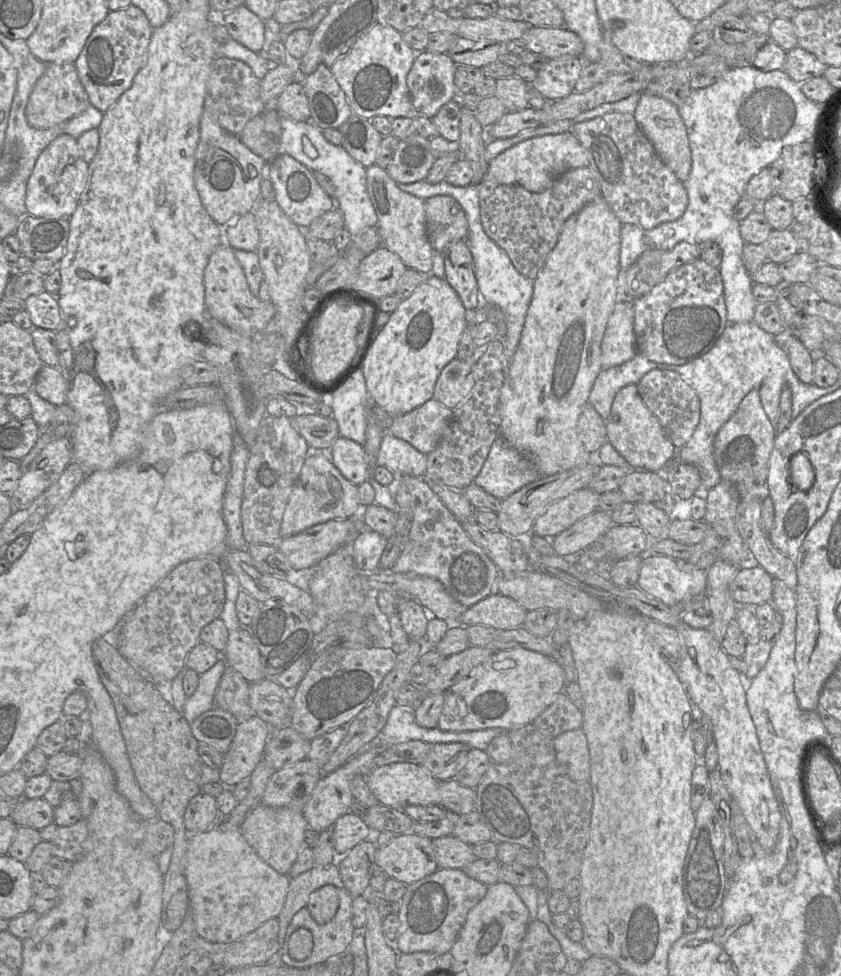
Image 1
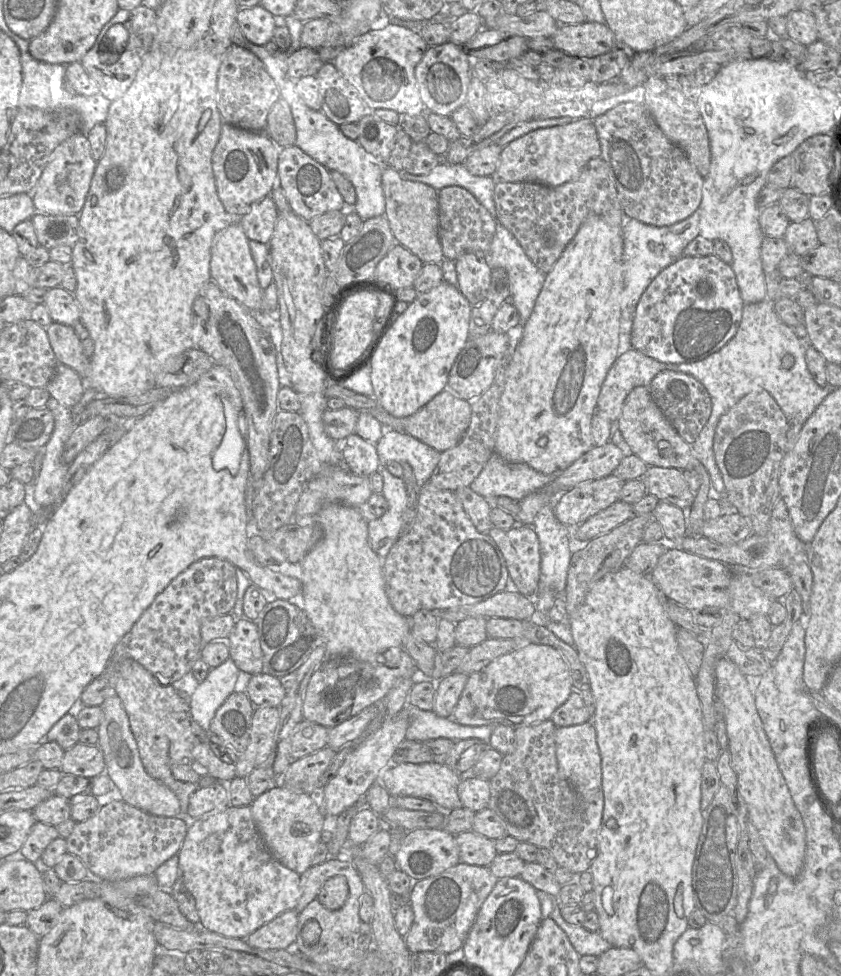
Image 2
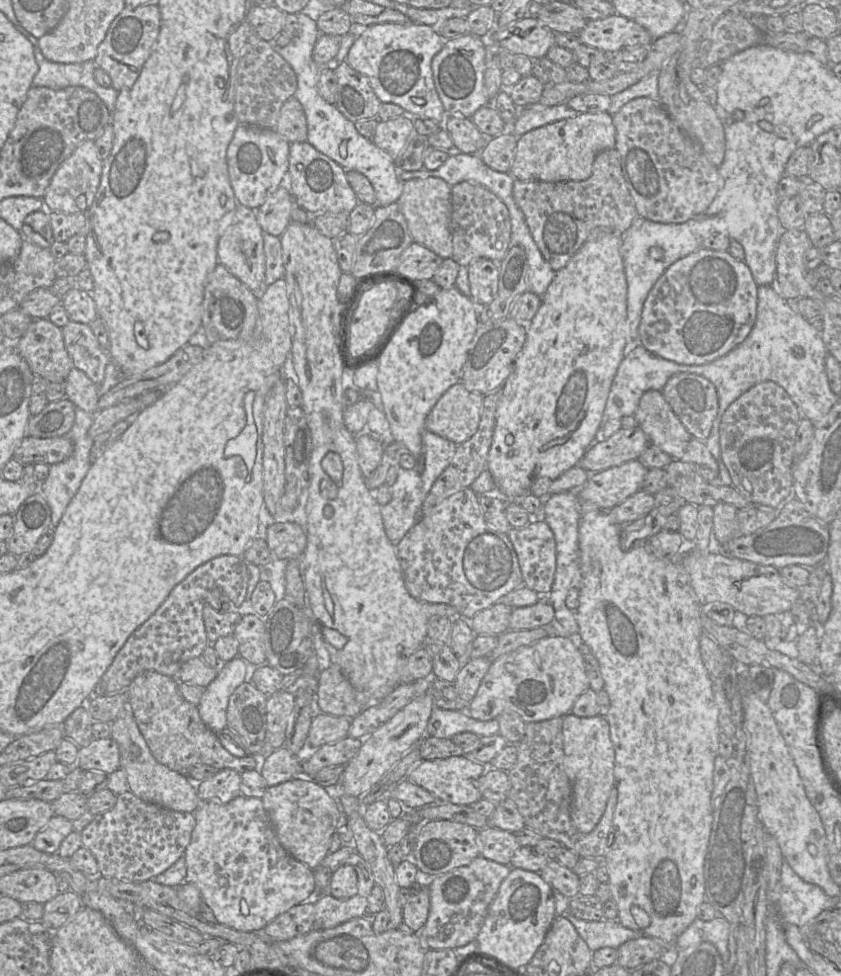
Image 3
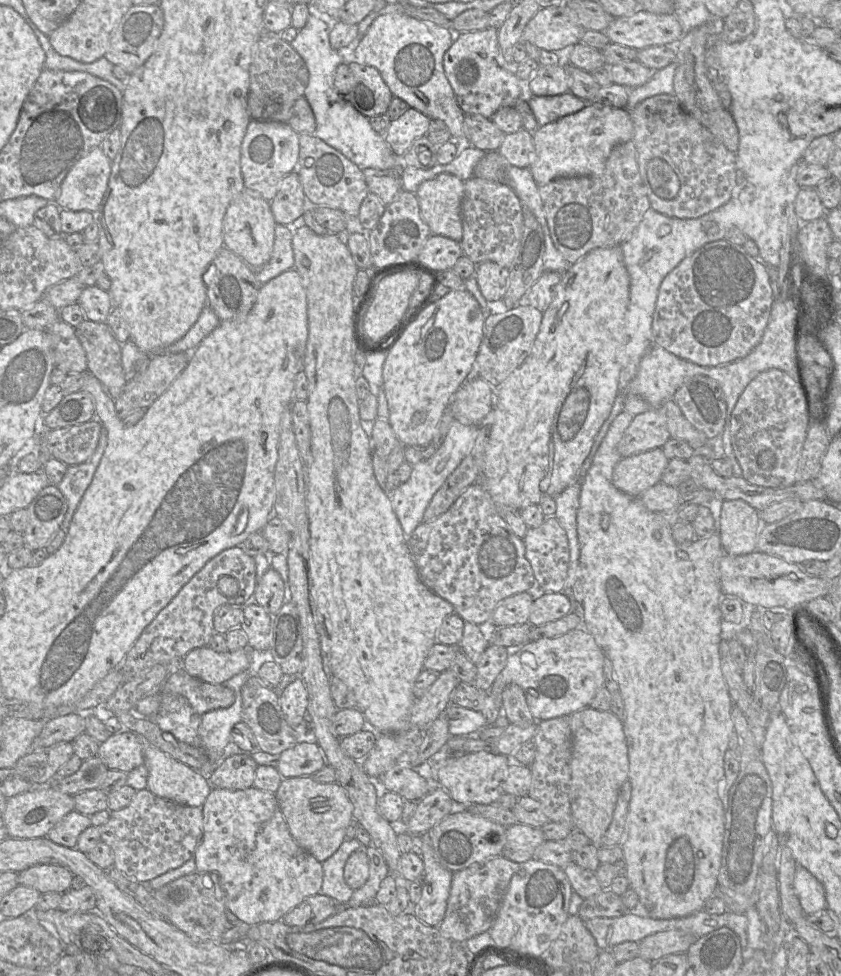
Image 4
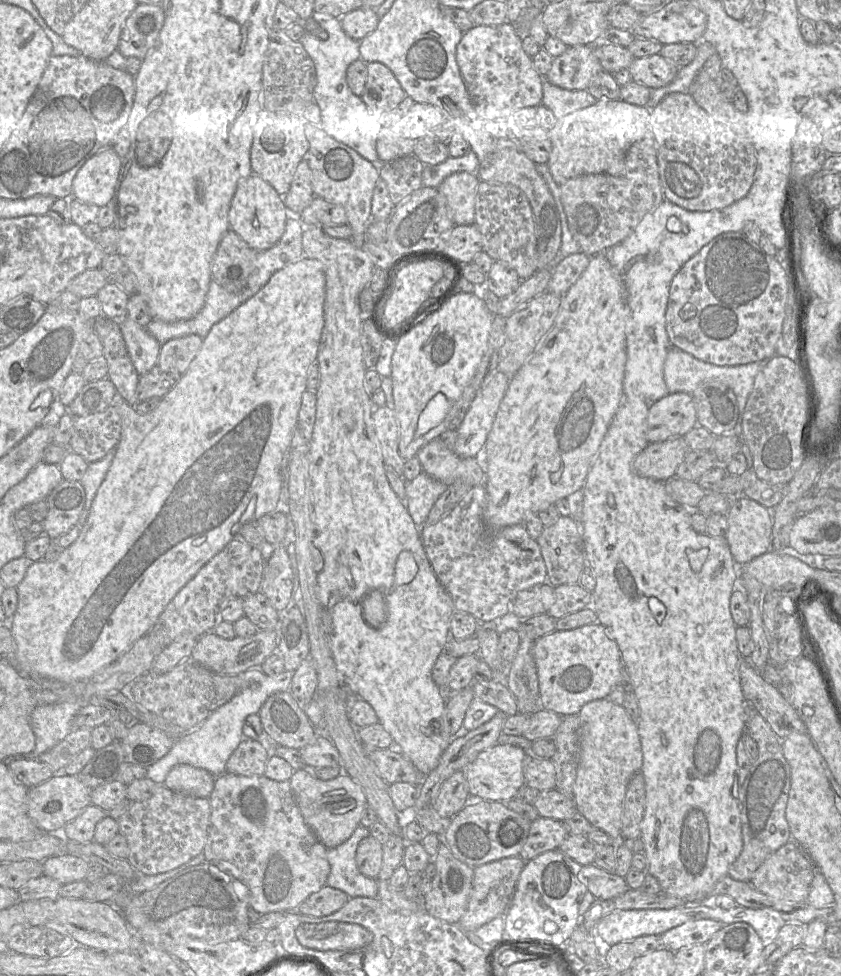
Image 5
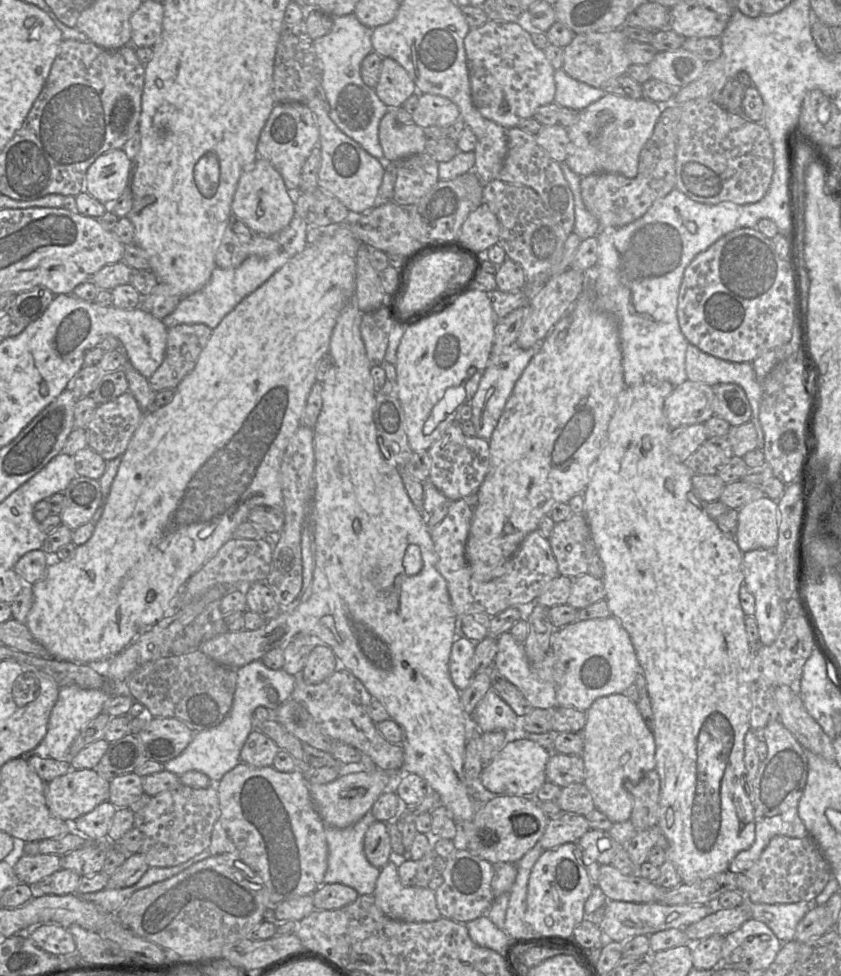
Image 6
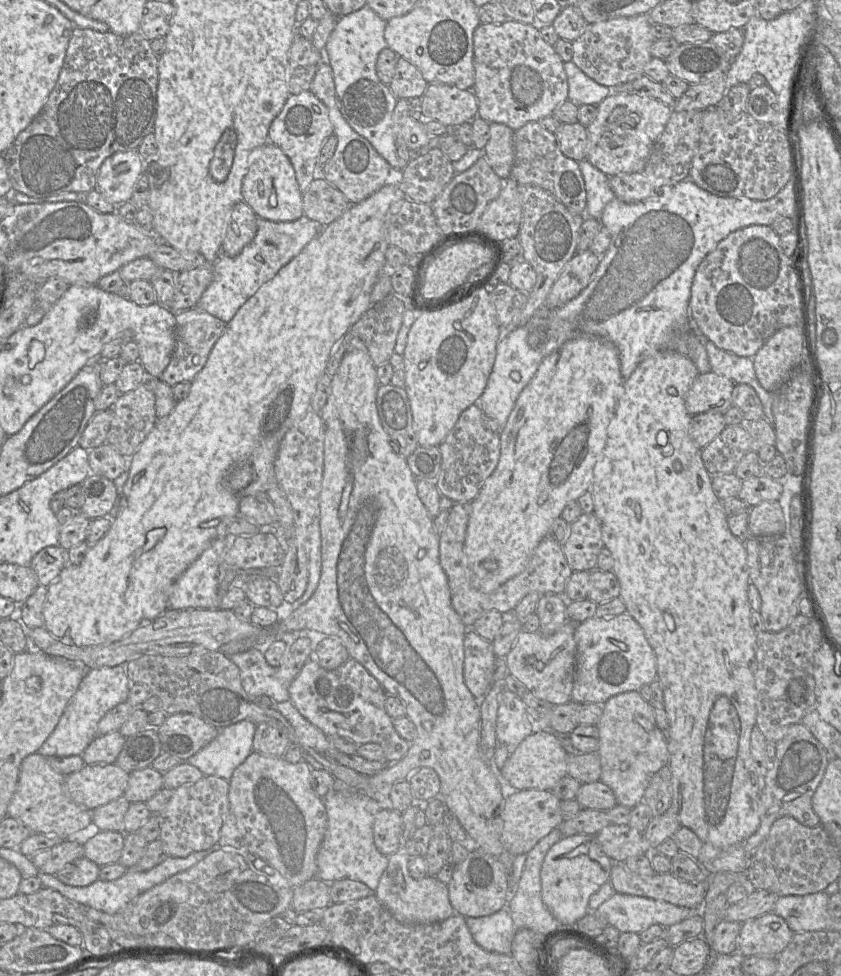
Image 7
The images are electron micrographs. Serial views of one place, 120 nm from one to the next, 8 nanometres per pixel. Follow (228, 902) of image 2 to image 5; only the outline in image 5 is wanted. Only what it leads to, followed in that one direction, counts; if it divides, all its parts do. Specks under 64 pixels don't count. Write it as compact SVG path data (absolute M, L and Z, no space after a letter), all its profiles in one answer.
M223 773L215 779L209 802L210 824L203 855L206 862L227 861L240 870L242 882L250 892L251 909L261 915L296 911L304 900L326 885L330 873L328 848L305 823L289 780L279 782L264 775L242 776Z

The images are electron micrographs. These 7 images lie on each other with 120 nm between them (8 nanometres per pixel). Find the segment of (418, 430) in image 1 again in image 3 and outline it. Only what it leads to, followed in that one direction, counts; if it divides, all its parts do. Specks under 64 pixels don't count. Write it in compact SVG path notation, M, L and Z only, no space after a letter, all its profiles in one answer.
M462 382L451 386L425 419L424 428L457 445L478 429L484 396L469 391Z

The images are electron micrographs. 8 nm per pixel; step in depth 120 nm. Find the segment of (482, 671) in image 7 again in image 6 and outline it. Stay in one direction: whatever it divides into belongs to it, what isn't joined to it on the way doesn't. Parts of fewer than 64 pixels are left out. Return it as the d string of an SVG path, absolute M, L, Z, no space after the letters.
M463 635L456 638L452 644L449 673L453 684L459 691L466 689L475 675L471 669L471 660L476 644Z

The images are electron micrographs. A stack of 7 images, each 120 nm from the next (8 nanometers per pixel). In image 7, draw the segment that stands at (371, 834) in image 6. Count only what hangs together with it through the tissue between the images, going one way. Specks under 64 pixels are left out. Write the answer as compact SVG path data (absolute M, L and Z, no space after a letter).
M382 808L374 820L374 843L378 851L389 857L398 849L402 829L402 813Z

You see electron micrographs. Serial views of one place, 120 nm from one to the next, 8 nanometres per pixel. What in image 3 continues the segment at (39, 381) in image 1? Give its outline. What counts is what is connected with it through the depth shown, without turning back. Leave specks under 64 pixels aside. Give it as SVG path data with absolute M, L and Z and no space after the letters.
M73 367L64 381L66 398L77 408L95 415L98 410L99 395L97 384L83 371Z

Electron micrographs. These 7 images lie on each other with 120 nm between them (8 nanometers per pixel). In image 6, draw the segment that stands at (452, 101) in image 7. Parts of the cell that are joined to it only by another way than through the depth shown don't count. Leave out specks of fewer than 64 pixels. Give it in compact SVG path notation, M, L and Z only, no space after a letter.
M422 94L412 118L414 124L424 129L431 126L448 127L461 120L461 115L458 106L450 99L435 94Z

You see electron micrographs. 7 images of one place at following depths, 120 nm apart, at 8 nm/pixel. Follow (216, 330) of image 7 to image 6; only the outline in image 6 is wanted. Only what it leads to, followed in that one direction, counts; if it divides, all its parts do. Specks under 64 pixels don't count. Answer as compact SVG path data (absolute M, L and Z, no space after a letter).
M179 324L169 328L164 360L148 378L151 389L154 392L175 389L195 367L211 333L212 329L205 324Z

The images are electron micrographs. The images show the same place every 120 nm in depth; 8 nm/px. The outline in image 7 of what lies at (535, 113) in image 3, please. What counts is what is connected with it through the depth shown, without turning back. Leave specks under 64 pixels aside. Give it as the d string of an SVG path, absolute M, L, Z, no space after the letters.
M572 60L564 63L564 69L568 79L568 100L576 105L598 105L612 89L598 84L579 69Z

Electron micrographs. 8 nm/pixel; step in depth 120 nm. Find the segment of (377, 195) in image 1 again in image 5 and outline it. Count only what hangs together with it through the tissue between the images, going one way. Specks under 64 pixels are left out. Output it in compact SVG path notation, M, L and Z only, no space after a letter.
M457 172L437 187L447 200L455 226L474 223L475 200L480 182L477 174Z

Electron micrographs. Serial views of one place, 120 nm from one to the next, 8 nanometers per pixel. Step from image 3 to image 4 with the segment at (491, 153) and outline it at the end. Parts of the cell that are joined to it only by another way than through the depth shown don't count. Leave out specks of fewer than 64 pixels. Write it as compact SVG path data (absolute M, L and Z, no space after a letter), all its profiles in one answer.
M522 129L515 133L506 134L497 151L511 166L527 168L535 160L533 133Z

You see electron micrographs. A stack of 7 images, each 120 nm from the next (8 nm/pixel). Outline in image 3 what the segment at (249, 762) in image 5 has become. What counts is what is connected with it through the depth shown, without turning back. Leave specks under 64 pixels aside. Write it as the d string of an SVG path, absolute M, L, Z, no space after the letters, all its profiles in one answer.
M232 769L219 770L215 775L196 784L201 801L228 803L241 795L241 774Z

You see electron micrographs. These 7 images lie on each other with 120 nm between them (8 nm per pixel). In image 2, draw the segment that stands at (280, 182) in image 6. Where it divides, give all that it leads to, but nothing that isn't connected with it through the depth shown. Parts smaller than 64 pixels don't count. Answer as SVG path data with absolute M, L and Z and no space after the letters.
M237 222L221 230L213 239L210 260L211 281L227 295L234 298L253 313L262 312L262 294L257 269L249 247L249 239Z

